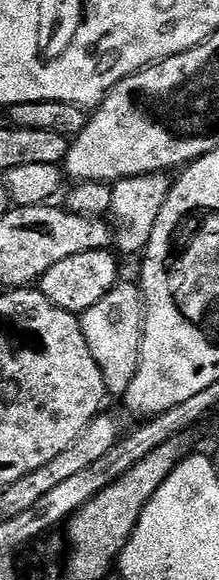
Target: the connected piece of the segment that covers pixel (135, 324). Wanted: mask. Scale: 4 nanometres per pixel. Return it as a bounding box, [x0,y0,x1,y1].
[79,281,144,396]

